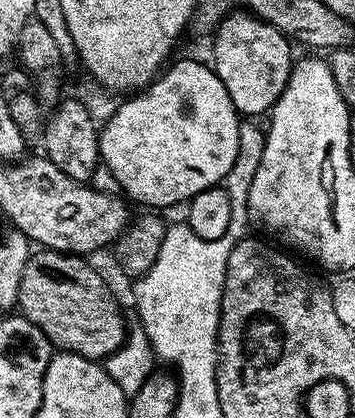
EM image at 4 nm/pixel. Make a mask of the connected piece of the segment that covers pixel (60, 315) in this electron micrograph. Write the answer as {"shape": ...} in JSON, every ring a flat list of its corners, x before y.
{"shape":[[34,250,23,272,23,289,21,290,21,311,30,323,43,329,51,337,58,352,78,355,81,359,105,361,108,355,117,355,128,348,131,343,131,319,125,316,125,307,121,304,121,295,109,284,109,279,89,259,80,259,69,255,66,259,53,259,49,251]]}

